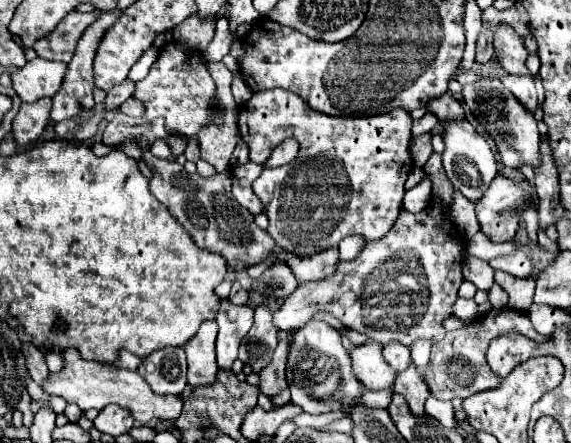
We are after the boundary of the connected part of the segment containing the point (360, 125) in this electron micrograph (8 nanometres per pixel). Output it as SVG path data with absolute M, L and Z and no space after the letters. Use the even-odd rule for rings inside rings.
M269 89L269 91L253 93L253 97L243 105L237 125L241 139L249 147L249 159L257 165L265 165L273 149L285 139L299 141L299 153L291 163L283 167L265 167L253 183L253 193L261 199L263 209L269 217L267 233L275 239L275 243L281 249L297 255L311 255L327 247L337 247L339 241L347 235L361 235L365 241L381 239L381 235L385 235L393 227L403 207L403 195L405 195L403 185L413 169L413 159L409 151L413 139L411 133L413 119L407 111L395 109L391 113L355 117L355 119L329 117L311 111L307 103L291 91Z

